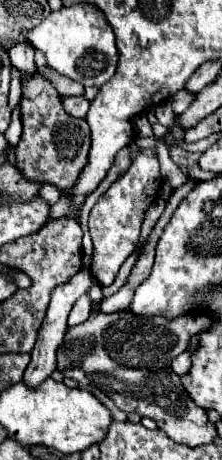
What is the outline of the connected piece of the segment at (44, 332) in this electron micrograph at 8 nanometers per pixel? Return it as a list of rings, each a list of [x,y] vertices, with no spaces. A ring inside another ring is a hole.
[[[82,269],[80,273],[76,273],[74,277],[68,279],[68,283],[56,287],[56,291],[52,291],[52,299],[48,303],[48,309],[46,309],[46,317],[44,317],[44,323],[40,327],[40,335],[36,339],[36,345],[32,349],[32,361],[24,373],[24,383],[28,383],[28,387],[38,387],[42,381],[46,381],[52,371],[56,369],[56,347],[62,343],[62,337],[68,329],[66,325],[66,319],[68,319],[68,313],[72,309],[72,305],[78,301],[78,297],[82,297],[90,287],[94,285],[94,279],[92,279],[92,273],[88,269]]]

